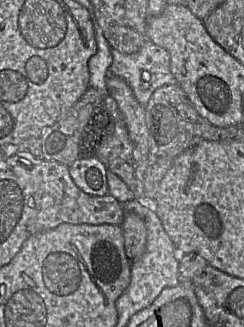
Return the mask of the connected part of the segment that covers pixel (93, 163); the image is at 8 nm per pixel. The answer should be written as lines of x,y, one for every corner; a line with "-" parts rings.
79,157
69,166
74,183
84,193
92,196
108,194
107,168
96,157

